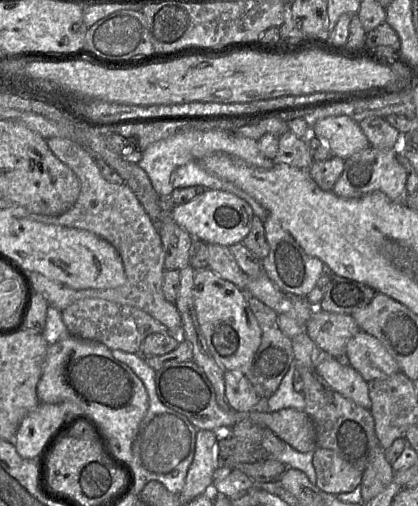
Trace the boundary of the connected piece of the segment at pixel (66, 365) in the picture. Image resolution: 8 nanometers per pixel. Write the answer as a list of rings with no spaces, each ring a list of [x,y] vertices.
[[[69,336],[48,346],[36,387],[40,403],[73,402],[100,428],[112,454],[122,462],[132,460],[132,444],[148,410],[143,382],[125,363],[117,360],[104,344]]]

